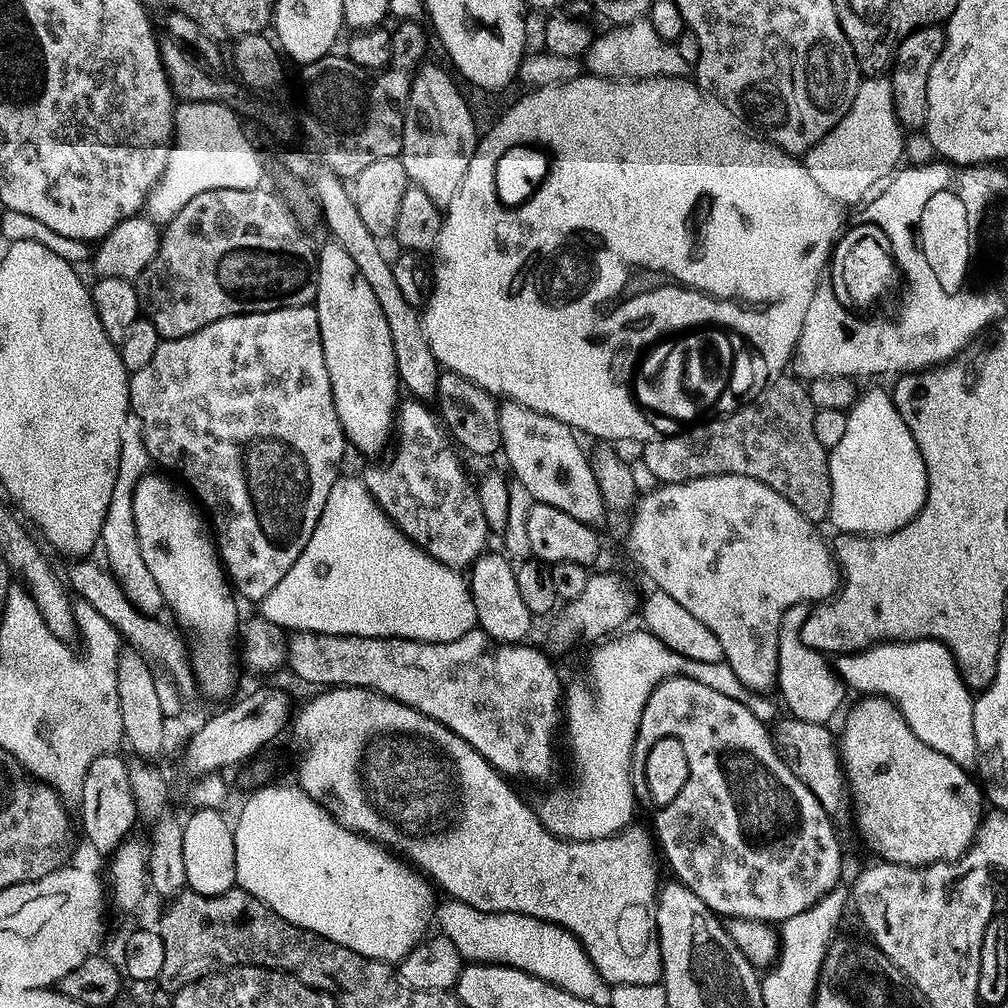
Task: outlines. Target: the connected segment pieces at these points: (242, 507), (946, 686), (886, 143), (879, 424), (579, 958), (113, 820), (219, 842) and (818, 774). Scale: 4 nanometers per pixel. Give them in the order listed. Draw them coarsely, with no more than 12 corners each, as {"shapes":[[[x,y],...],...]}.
{"shapes":[[[315,307],[161,340],[128,401],[264,600],[342,472]],[[939,640],[835,657],[938,754],[976,768],[973,693]],[[861,79],[803,153],[837,204],[859,205],[904,152],[891,79]],[[885,389],[828,452],[828,520],[884,536],[924,505],[924,463]],[[439,908],[465,961],[508,964],[575,996],[602,981],[566,929]],[[120,754],[94,758],[79,794],[84,836],[112,854],[138,821]],[[215,808],[184,820],[187,887],[236,883],[233,825]],[[783,718],[776,751],[837,821],[850,793],[828,724]]]}

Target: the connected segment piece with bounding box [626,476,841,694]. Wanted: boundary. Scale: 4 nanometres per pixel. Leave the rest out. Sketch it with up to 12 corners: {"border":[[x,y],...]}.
{"border":[[703,476],[643,493],[633,562],[753,694],[778,630],[841,583],[785,496]]}

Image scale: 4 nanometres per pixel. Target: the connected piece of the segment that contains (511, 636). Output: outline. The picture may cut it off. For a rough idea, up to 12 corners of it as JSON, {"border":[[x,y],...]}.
{"border":[[486,550],[467,573],[479,631],[527,641],[532,611],[515,567]]}

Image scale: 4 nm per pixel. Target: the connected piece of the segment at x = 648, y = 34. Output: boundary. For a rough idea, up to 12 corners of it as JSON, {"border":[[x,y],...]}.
{"border":[[647,19],[612,26],[586,53],[587,71],[631,82],[683,77],[675,43]]}

